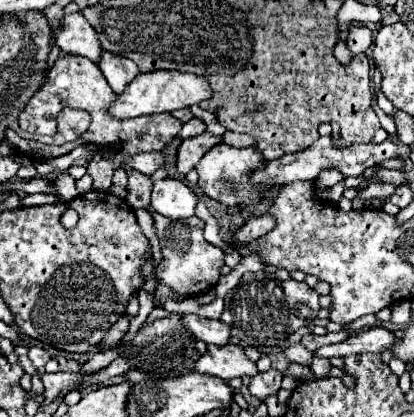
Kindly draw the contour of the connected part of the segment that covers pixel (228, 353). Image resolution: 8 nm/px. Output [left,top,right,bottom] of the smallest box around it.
[194,344,258,382]

